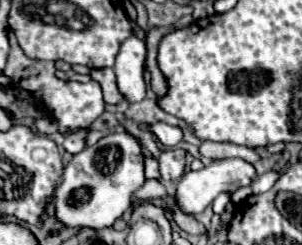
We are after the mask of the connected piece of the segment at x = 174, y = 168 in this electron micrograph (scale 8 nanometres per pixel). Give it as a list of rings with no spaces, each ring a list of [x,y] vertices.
[[[163,149],[157,157],[159,161],[159,173],[161,179],[173,179],[179,181],[185,169],[185,151],[181,149]]]

